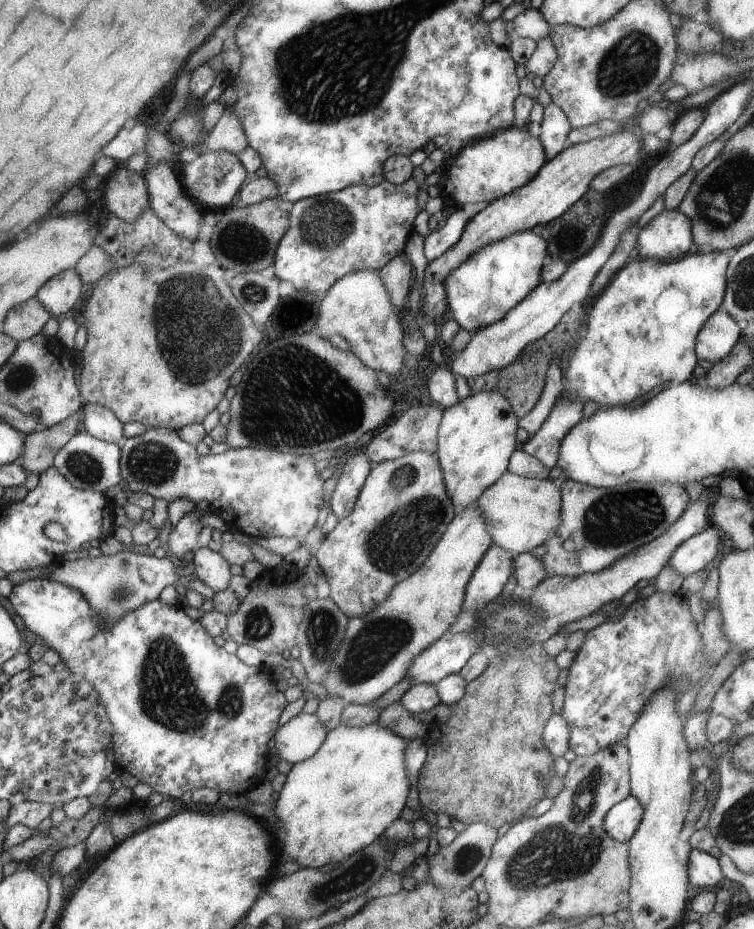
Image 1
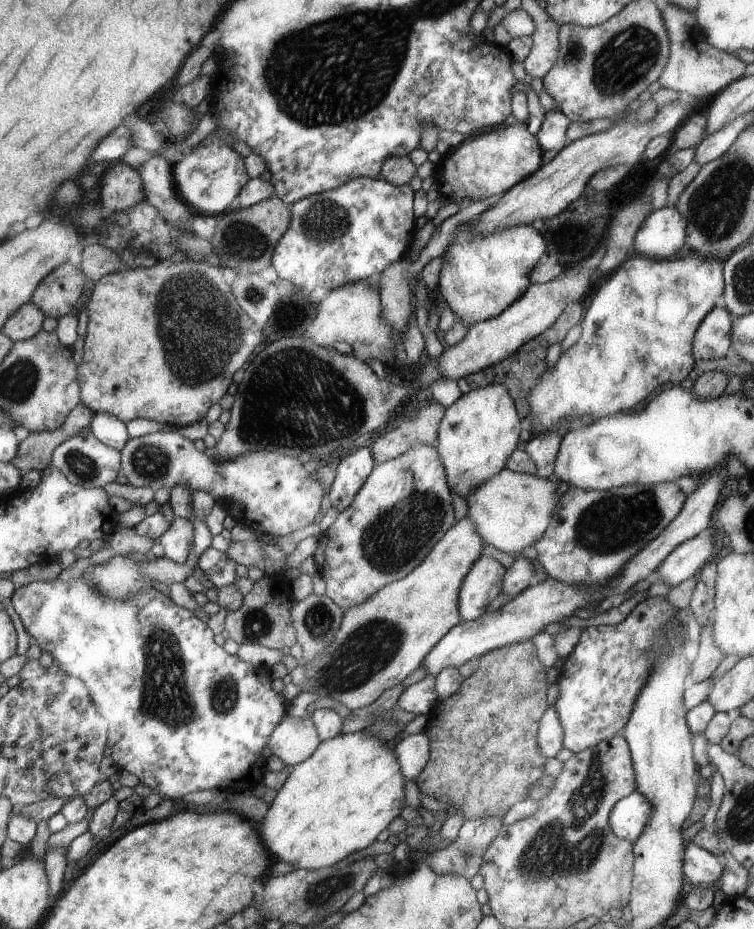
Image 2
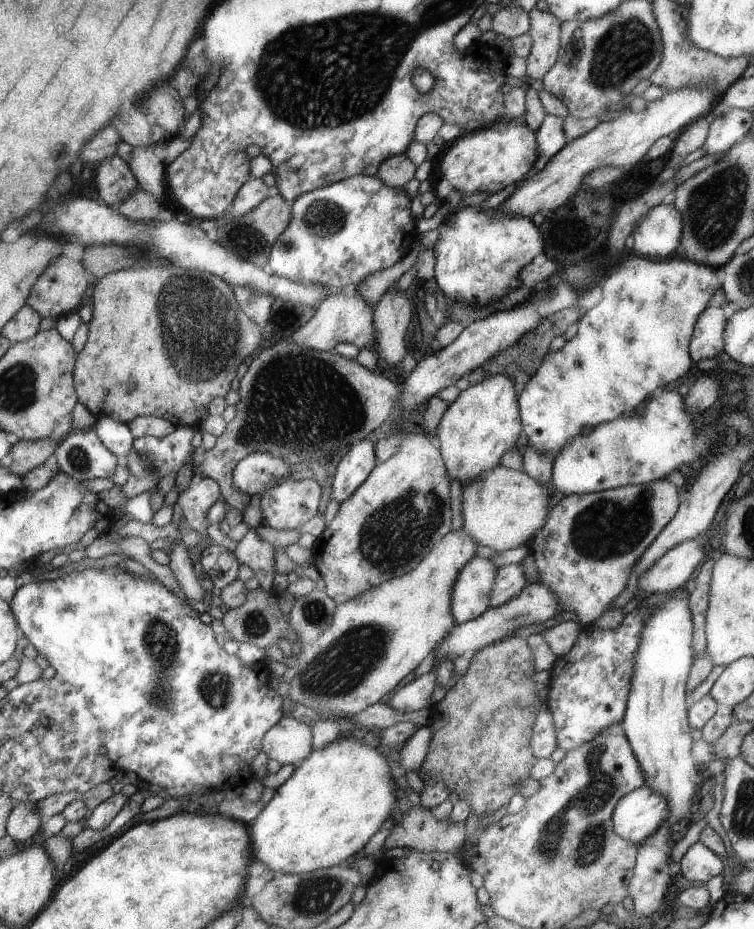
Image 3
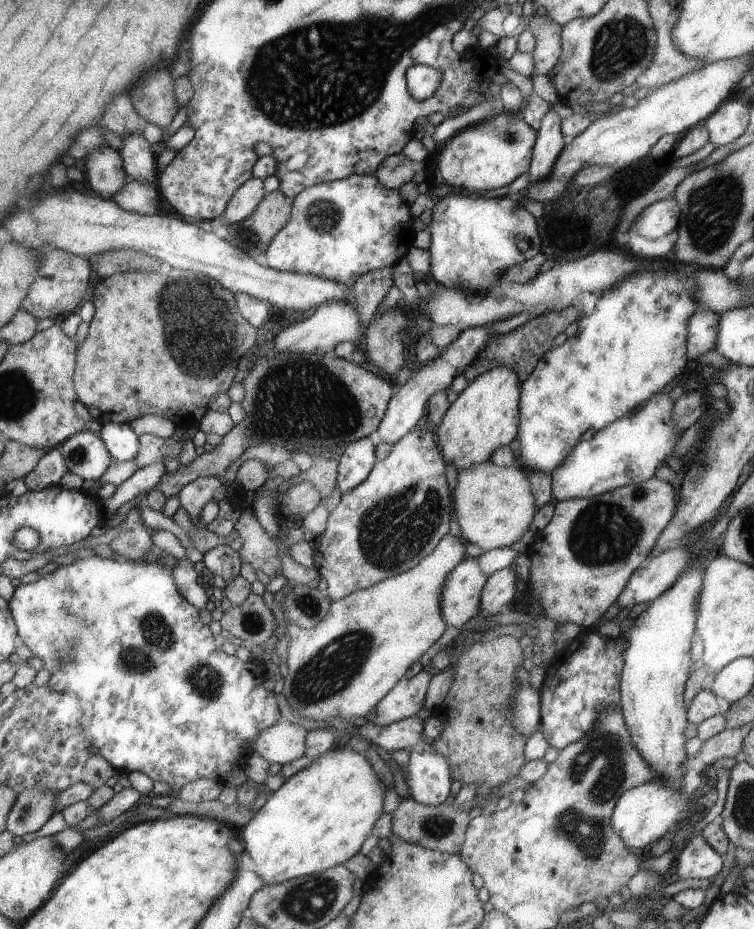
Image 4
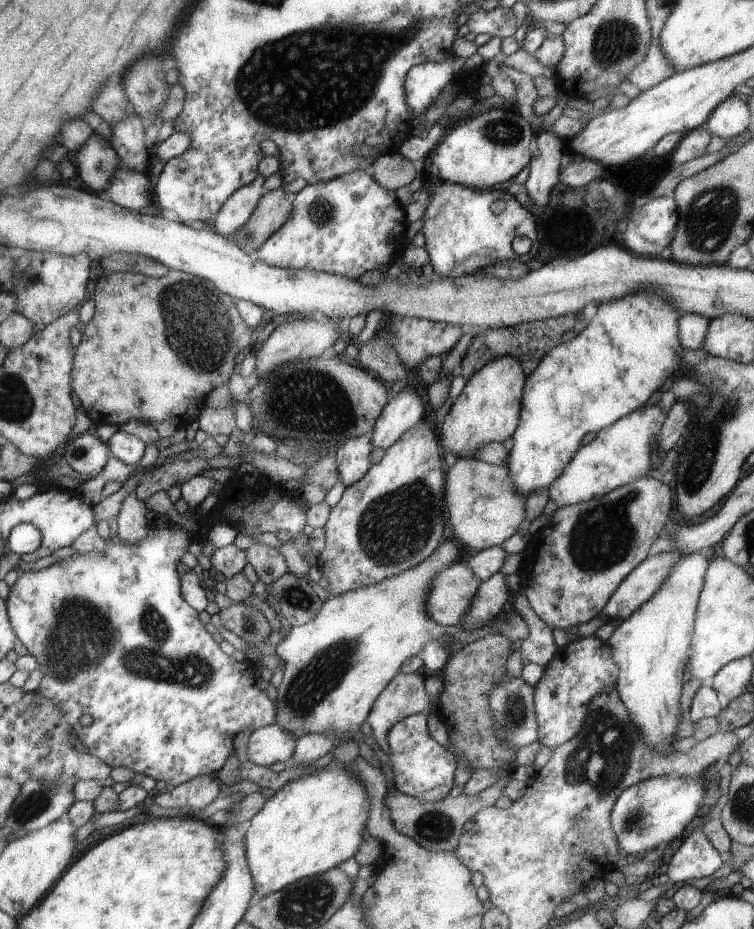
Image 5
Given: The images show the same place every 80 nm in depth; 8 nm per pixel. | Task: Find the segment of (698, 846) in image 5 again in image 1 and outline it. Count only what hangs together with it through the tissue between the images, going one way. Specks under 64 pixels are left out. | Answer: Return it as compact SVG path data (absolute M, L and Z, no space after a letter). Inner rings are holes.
M694 849L689 860L690 880L696 889L708 889L718 886L724 878L720 872L720 864L710 853Z

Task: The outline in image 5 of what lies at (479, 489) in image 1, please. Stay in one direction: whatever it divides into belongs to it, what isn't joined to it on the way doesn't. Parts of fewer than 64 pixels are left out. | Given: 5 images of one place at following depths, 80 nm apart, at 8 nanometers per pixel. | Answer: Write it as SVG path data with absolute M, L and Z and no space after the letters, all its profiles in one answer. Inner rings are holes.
M502 357L485 364L467 381L461 394L438 427L442 431L442 446L453 452L458 459L474 459L477 451L487 443L503 443L514 436L518 424L518 414L522 410L522 395L525 388L525 371L521 364L512 357Z

